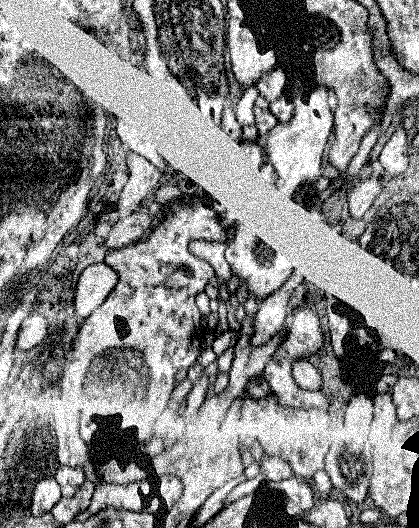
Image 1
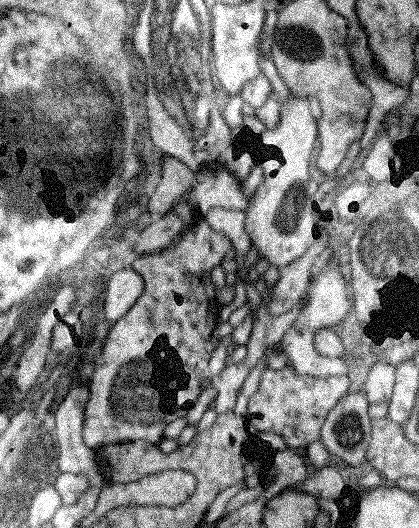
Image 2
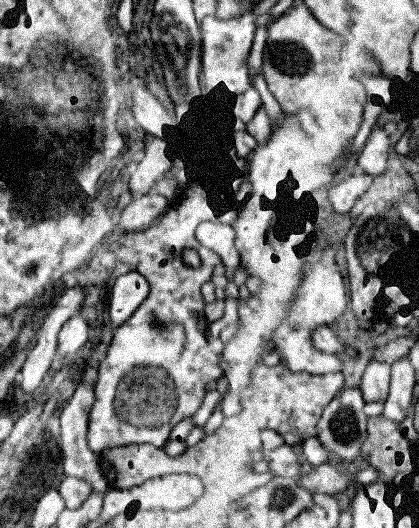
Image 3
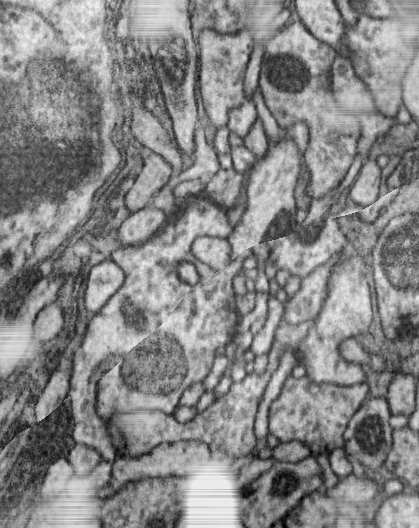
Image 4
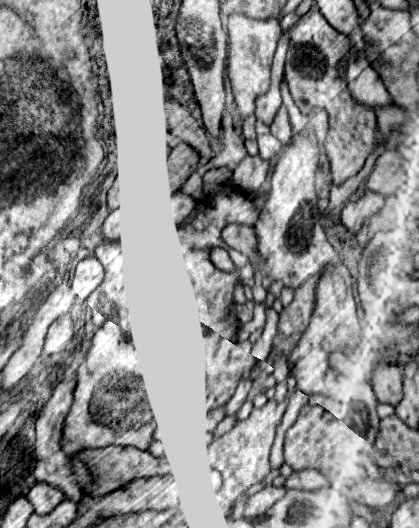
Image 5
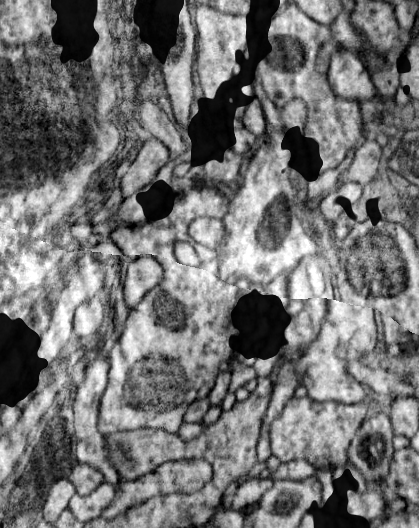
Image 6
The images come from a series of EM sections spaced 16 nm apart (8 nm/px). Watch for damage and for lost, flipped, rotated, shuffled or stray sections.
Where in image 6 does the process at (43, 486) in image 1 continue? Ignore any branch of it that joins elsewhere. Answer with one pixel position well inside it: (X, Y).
(59, 497)

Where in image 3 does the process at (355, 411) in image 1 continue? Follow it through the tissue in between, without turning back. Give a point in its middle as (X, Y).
(375, 385)

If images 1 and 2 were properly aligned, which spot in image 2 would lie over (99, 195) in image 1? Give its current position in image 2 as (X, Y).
(130, 198)

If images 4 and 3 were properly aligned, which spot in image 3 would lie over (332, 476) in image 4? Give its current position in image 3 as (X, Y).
(307, 465)

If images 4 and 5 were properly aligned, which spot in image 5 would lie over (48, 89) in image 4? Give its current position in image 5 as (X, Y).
(28, 86)

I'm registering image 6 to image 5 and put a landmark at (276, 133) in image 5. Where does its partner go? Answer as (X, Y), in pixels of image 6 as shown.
(249, 127)

